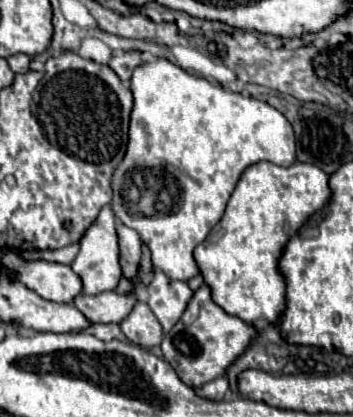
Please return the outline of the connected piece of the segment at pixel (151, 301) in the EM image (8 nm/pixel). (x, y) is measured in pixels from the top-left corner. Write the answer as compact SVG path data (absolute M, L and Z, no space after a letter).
M160 270L154 272L154 278L148 284L148 306L160 320L164 332L170 332L170 328L180 320L192 294L194 290L186 282L172 280Z

